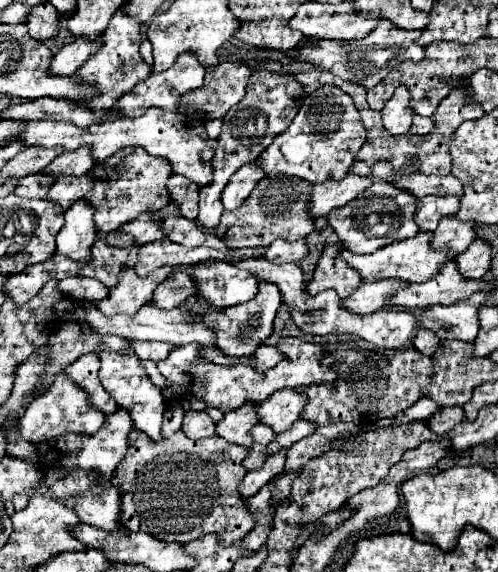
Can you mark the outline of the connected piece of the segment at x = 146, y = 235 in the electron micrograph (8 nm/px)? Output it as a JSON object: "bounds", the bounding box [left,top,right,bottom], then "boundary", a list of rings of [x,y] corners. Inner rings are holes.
{"bounds":[118,202,180,246],"boundary":[[[170,202],[166,208],[162,208],[160,212],[154,212],[154,214],[142,212],[140,216],[136,216],[136,220],[124,224],[124,228],[118,228],[118,230],[124,234],[130,234],[134,238],[134,244],[142,246],[142,244],[164,238],[164,234],[160,230],[160,220],[168,214],[180,214],[178,206],[174,202]]]}

